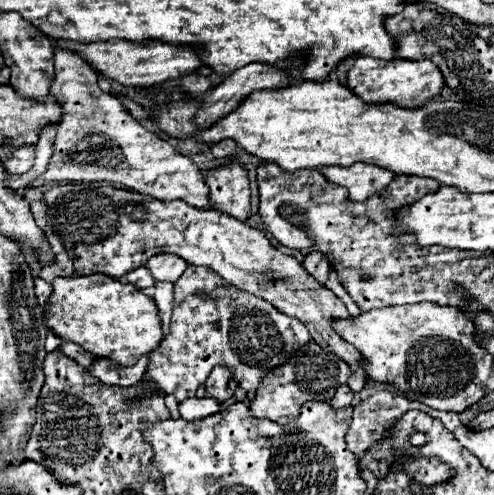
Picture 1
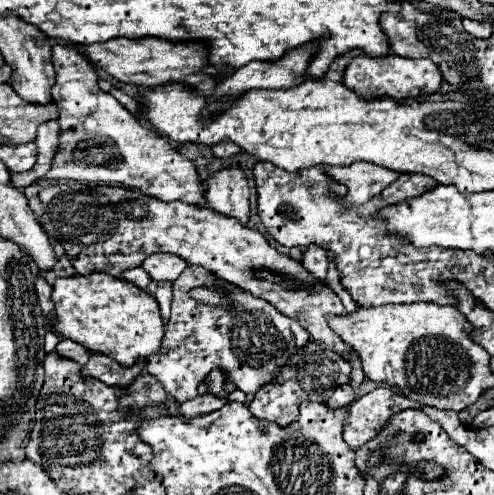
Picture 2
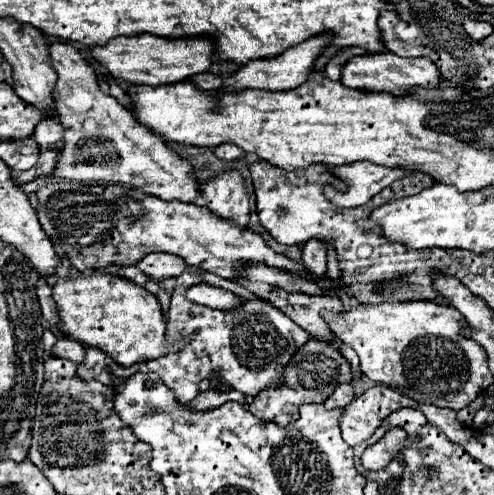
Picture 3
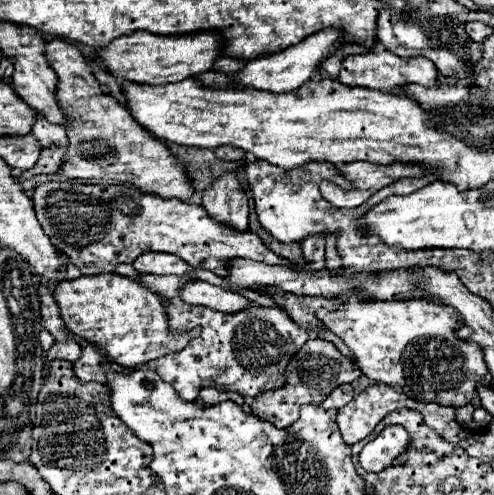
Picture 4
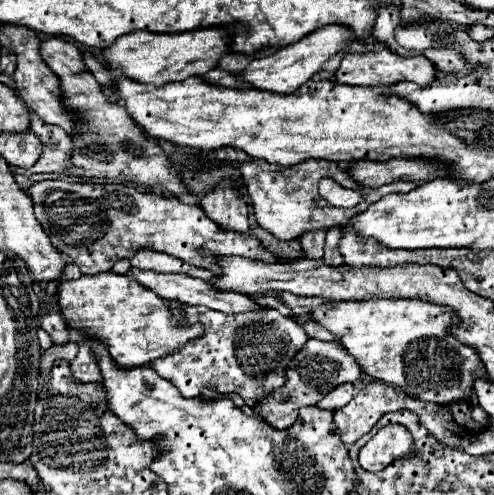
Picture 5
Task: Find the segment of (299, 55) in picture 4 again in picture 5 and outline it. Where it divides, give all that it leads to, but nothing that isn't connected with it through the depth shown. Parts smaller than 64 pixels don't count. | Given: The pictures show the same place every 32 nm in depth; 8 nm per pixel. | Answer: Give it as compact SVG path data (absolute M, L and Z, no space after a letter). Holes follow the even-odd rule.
M328 24L324 28L318 28L312 34L304 36L302 40L276 50L274 54L266 56L266 58L250 62L248 68L240 74L240 78L250 82L258 90L268 90L268 92L276 92L276 94L290 94L290 92L298 90L302 84L306 84L312 78L312 74L320 72L322 64L328 58L332 58L336 52L344 50L354 40L356 38L350 32L350 28L346 28L342 24Z

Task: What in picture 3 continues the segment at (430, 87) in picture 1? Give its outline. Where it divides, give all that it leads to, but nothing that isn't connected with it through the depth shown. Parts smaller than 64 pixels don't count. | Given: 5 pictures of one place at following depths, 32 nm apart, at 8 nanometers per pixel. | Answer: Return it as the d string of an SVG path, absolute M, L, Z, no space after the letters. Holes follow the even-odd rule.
M378 52L378 54L364 54L354 56L342 66L342 78L348 88L358 90L374 90L374 92L390 92L394 96L404 96L404 88L424 86L434 88L440 82L440 72L428 58L400 58L392 52Z

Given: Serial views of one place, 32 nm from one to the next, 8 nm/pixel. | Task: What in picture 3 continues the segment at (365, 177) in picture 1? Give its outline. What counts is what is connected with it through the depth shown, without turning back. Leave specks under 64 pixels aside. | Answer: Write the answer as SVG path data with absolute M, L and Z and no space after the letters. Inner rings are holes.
M356 162L346 166L336 166L336 176L340 176L350 188L346 192L340 192L332 186L324 186L324 196L342 208L354 208L366 204L374 194L378 194L382 188L392 184L394 180L400 180L404 176L412 176L412 170L406 168L384 168L376 166L372 162Z

